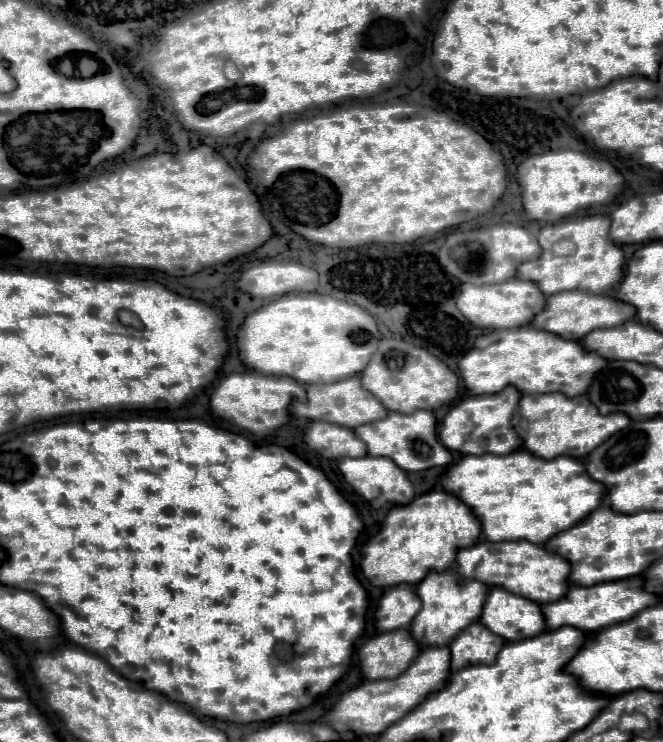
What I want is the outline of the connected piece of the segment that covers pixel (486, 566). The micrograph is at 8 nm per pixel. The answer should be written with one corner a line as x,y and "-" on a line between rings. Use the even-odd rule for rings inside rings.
482,540
472,548
460,550
456,558
456,570
462,578
480,580
488,586
502,586
514,594
524,594
534,602
548,604
560,600
570,590
570,562
546,548
528,540
516,542
488,542

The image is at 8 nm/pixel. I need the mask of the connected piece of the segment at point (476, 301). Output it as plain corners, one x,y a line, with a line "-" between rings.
520,278
508,280
504,284
462,284
458,296
458,310
478,328
518,328
532,322
532,318
546,306
546,296
534,282
522,282

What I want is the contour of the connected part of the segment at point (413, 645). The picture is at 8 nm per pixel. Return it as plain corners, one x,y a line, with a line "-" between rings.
410,630
382,632
358,650
362,674
368,680
396,678
412,664
420,650

